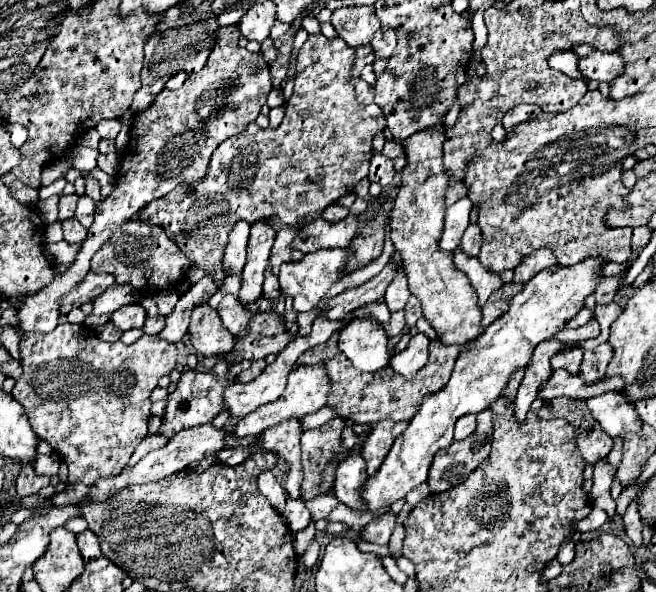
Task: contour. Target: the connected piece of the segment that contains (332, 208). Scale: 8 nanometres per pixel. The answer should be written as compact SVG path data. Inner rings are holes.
M336 202L330 204L328 208L324 208L324 212L322 212L322 218L328 220L328 222L340 222L346 216L348 216L348 208L344 208L344 206L336 204Z

